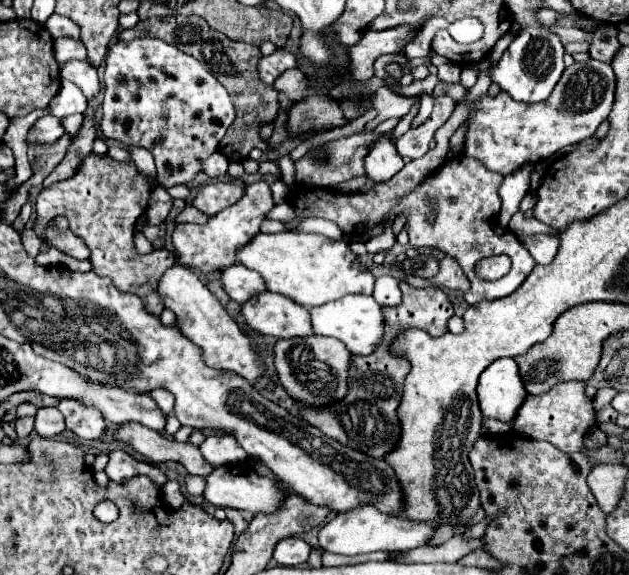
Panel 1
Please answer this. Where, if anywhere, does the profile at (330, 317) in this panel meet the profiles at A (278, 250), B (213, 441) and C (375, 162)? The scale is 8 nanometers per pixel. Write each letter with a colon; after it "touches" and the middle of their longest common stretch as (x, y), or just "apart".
A: touches (340, 298)
B: apart
C: apart

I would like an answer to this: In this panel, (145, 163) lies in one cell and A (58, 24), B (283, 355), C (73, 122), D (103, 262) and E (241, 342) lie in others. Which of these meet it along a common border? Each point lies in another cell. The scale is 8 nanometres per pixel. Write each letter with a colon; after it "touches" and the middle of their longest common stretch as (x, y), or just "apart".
A: apart
B: apart
C: apart
D: touches (143, 174)
E: apart

